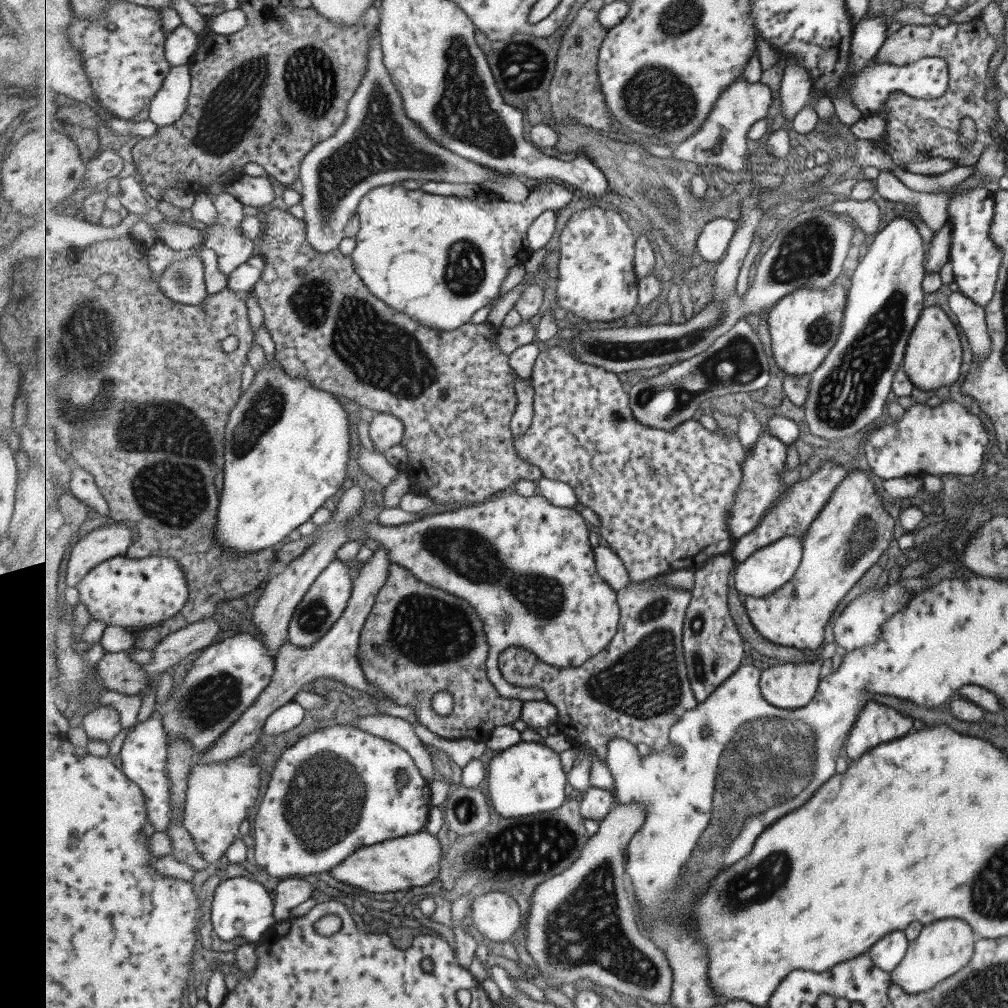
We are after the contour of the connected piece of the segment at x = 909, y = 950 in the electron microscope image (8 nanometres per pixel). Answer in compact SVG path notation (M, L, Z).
M944 918L922 925L919 934L908 942L903 958L890 970L890 982L898 984L907 993L918 993L933 988L936 983L961 970L971 958L976 937L971 927L958 918Z

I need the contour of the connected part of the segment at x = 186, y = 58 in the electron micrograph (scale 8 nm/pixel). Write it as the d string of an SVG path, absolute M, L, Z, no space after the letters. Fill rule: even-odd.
M188 26L176 28L166 40L166 58L173 67L191 63L200 47L199 33Z

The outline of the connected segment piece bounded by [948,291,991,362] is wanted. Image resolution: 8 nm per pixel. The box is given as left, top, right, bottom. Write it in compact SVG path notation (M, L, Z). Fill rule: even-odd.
M958 291L948 296L949 310L955 314L955 318L961 330L968 340L972 362L980 362L990 351L990 340L984 321L984 307L975 305Z

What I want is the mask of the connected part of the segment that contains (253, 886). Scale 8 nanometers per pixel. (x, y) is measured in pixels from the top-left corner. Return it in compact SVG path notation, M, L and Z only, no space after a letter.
M245 876L231 877L219 883L212 902L212 913L208 916L208 925L224 941L243 938L257 943L259 939L279 920L274 915L274 901L267 886Z

